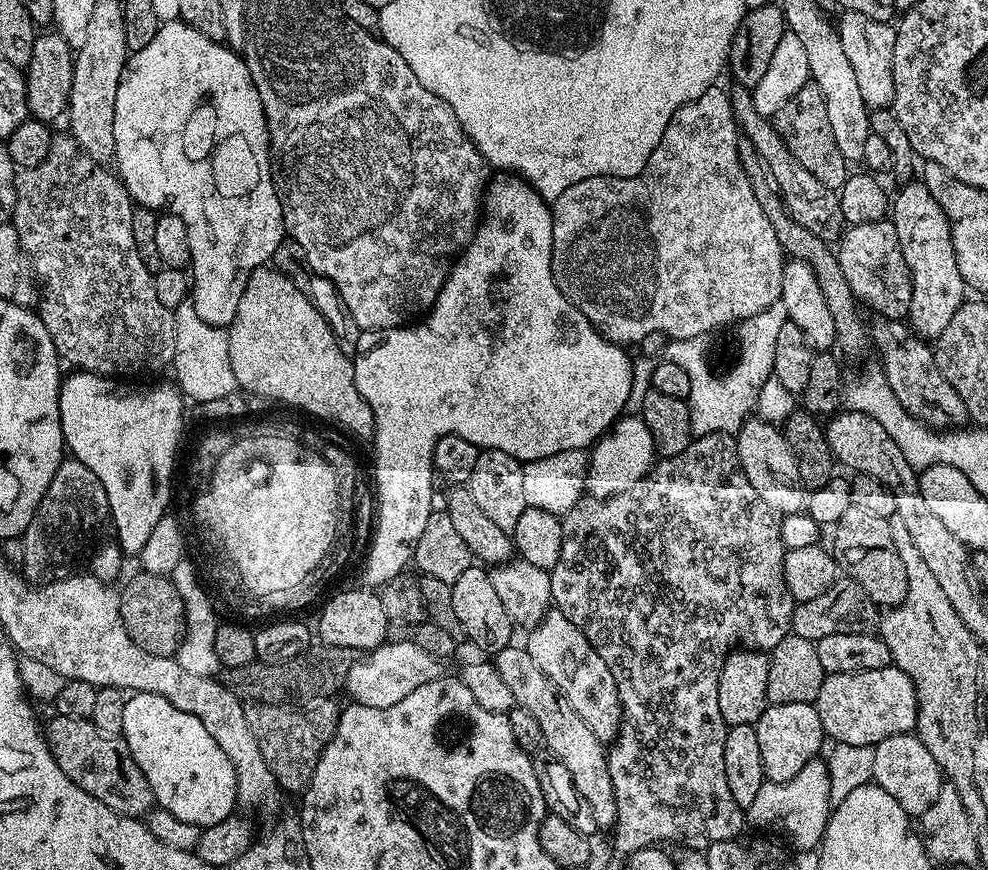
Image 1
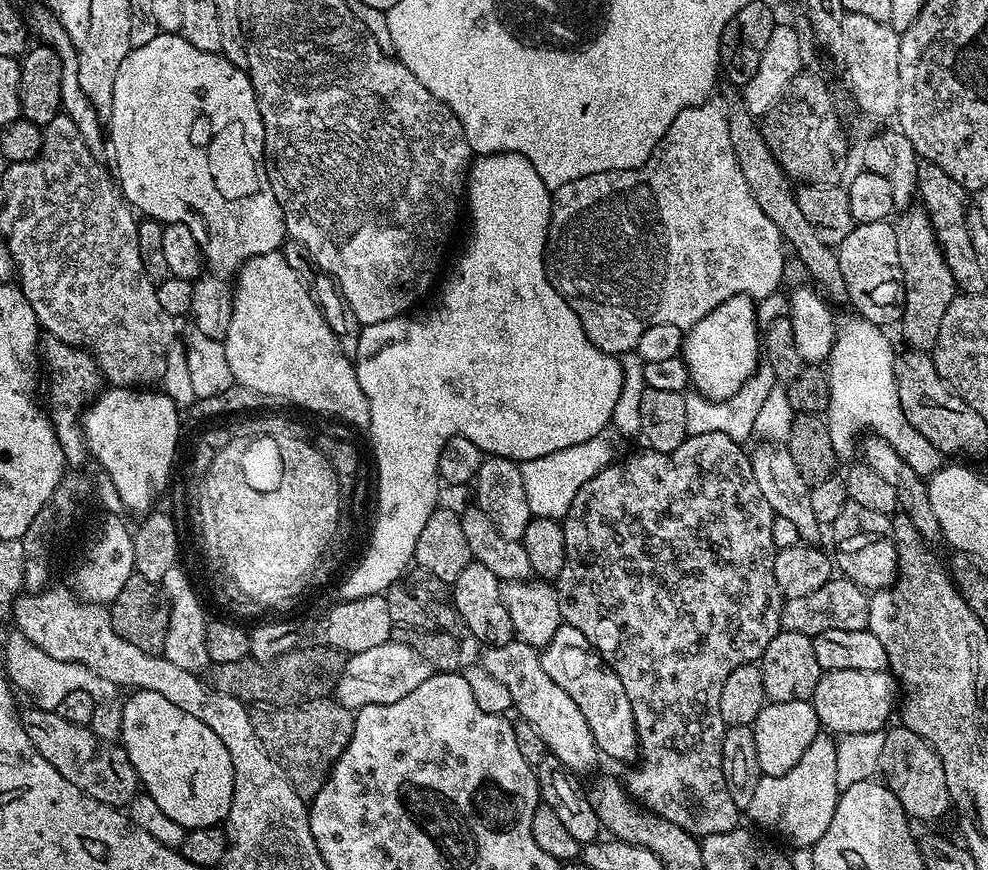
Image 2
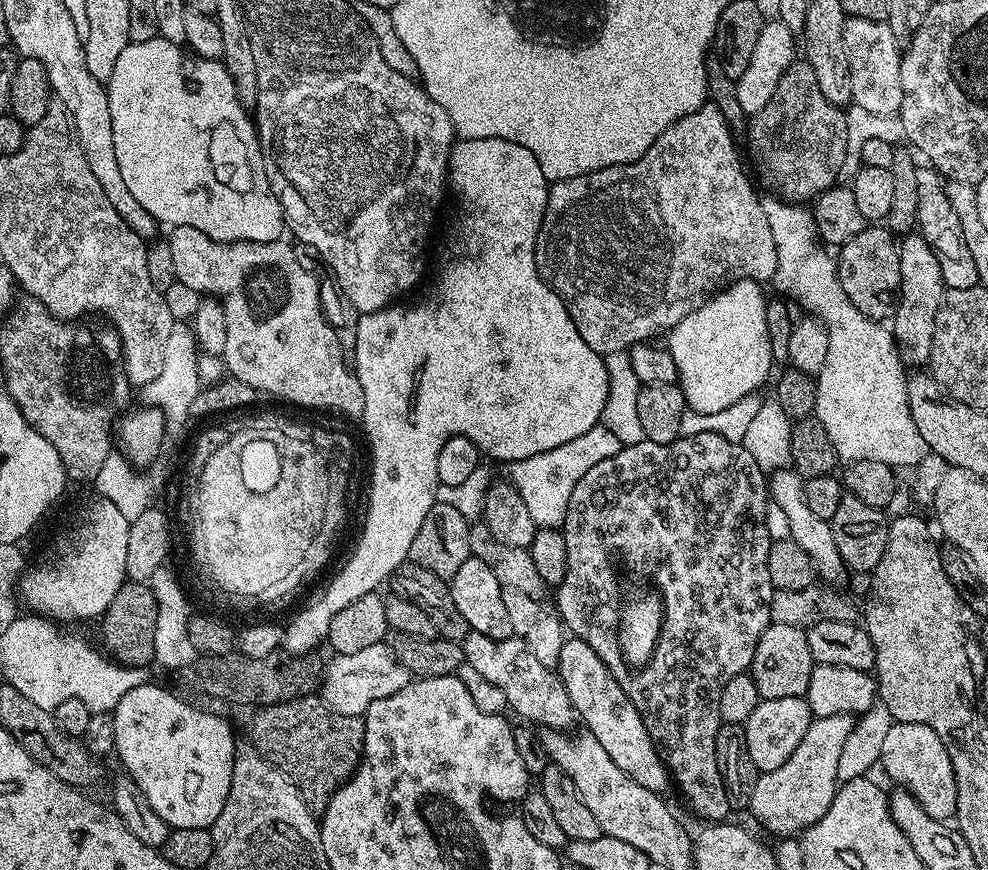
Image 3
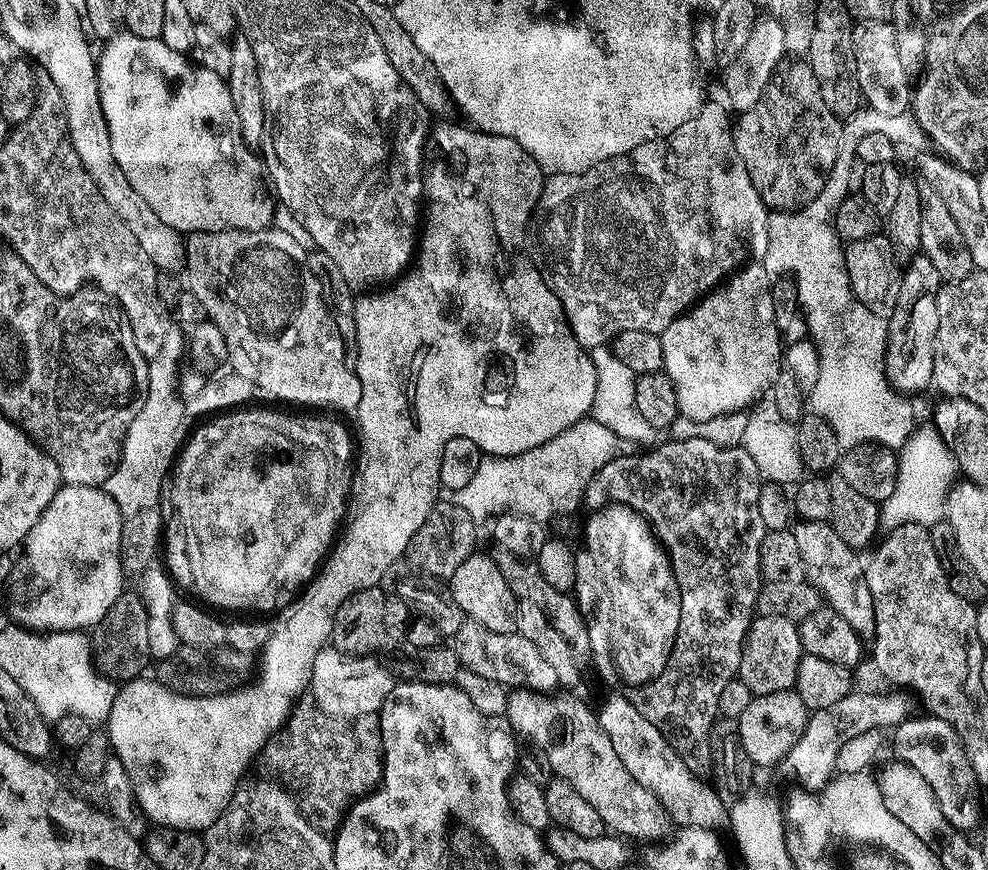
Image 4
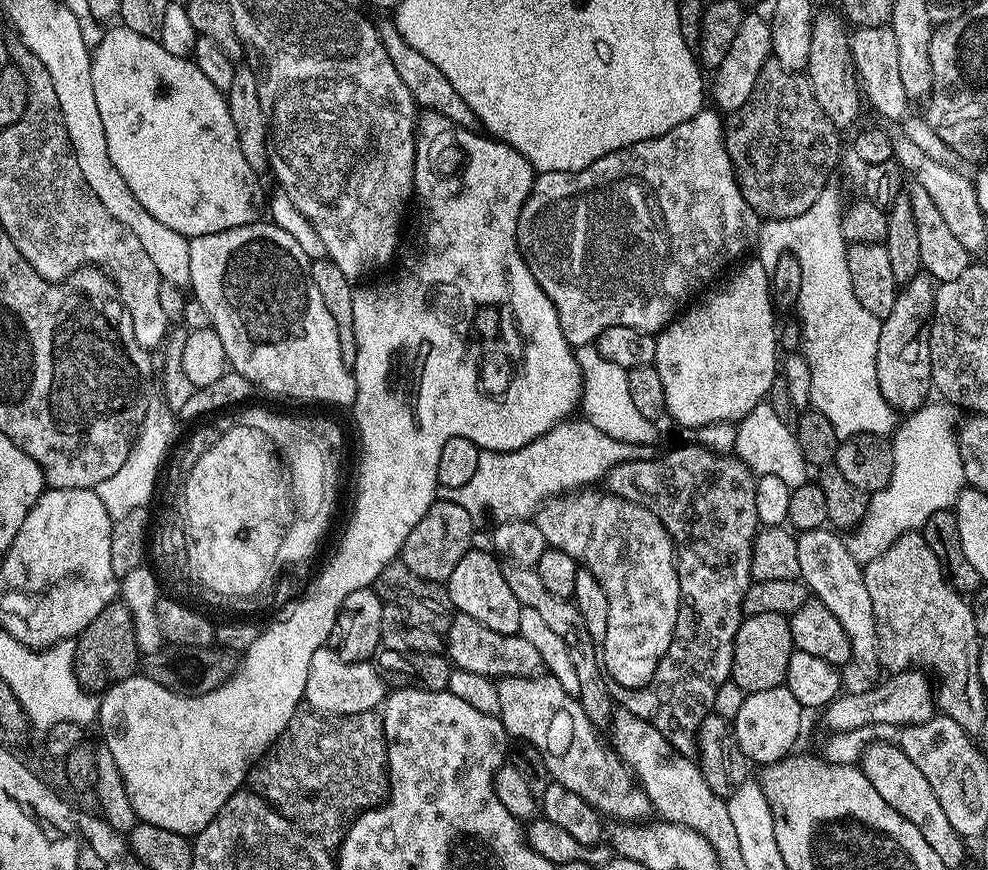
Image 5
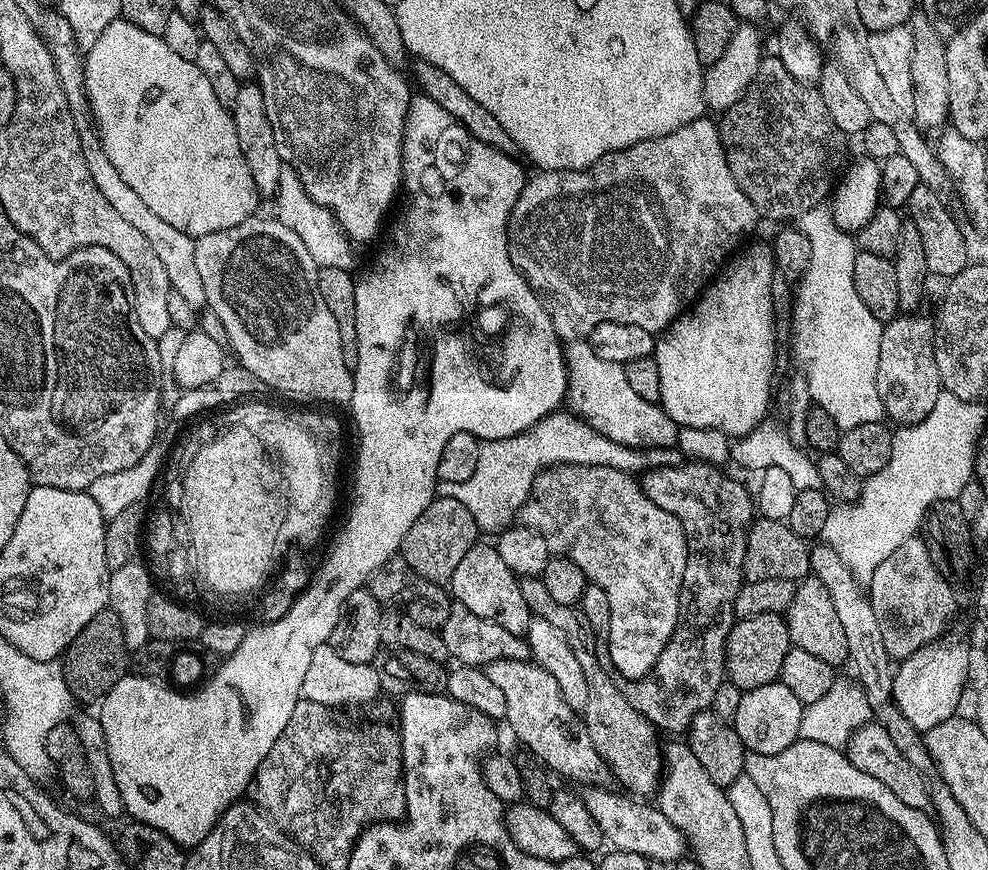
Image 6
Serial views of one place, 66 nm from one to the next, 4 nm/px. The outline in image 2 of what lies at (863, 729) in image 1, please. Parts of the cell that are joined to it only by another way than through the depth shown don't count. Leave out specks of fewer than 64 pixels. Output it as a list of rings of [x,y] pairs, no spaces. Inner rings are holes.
[[[830,670],[824,672],[818,686],[814,686],[814,694],[810,703],[814,706],[814,714],[818,714],[821,729],[829,733],[845,736],[846,734],[878,732],[889,723],[887,720],[891,716],[893,719],[894,709],[898,704],[898,685],[895,676],[888,670],[883,672],[878,670]]]

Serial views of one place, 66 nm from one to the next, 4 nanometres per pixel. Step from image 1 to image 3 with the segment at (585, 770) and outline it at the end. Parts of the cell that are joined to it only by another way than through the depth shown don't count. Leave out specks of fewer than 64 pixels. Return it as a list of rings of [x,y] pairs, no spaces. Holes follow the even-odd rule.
[[[469,631],[461,648],[465,663],[494,682],[506,694],[509,709],[514,710],[521,719],[555,731],[569,729],[569,725],[575,723],[575,708],[566,693],[565,684],[549,665],[535,657],[534,652],[521,639],[515,636],[510,639],[492,639]]]

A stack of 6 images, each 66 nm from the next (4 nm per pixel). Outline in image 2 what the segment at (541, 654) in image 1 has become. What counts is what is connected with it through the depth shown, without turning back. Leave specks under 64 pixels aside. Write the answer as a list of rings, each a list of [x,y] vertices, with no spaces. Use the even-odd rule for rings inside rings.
[[[561,623],[560,628],[554,634],[554,638],[540,652],[541,664],[550,678],[554,680],[573,698],[575,705],[582,710],[582,715],[586,718],[586,723],[593,734],[593,740],[596,747],[606,757],[612,760],[632,760],[635,761],[638,756],[640,740],[636,736],[636,727],[634,726],[634,712],[630,710],[630,698],[626,698],[626,690],[619,680],[618,674],[614,674],[605,660],[603,660],[596,651],[596,647],[582,634],[582,630],[574,630],[574,626]]]

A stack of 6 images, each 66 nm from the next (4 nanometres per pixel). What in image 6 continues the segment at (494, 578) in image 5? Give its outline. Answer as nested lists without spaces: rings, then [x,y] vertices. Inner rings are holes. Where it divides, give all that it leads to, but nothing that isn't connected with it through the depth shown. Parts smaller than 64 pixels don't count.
[[[477,542],[466,552],[466,558],[458,562],[458,570],[454,570],[450,581],[450,592],[454,599],[462,602],[468,610],[524,638],[527,637],[528,627],[534,617],[526,606],[526,598],[522,598],[520,581],[521,577],[512,572],[502,559],[502,554],[498,554],[495,543]]]

